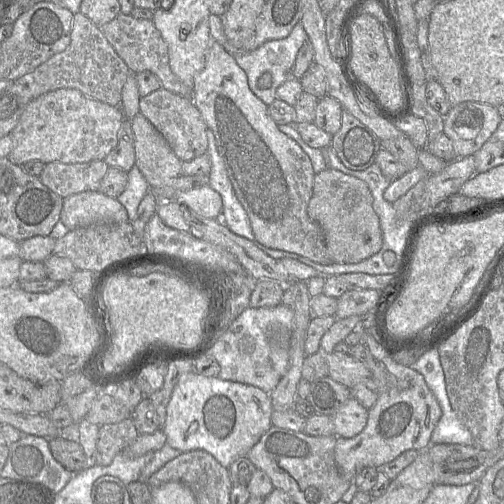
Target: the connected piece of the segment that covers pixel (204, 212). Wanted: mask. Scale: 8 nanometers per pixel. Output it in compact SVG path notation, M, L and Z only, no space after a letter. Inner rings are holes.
M209 185L179 194L175 201L208 219L221 219L223 202L220 194Z

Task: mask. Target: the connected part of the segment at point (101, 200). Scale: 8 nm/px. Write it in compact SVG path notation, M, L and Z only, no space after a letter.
M86 191L63 199L60 221L73 230L96 223L124 224L129 222L129 218L117 198L100 191Z

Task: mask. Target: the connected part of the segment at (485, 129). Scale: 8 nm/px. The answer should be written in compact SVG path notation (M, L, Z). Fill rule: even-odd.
M466 101L444 116L443 133L452 141L457 158L471 156L491 137L502 117L496 107Z

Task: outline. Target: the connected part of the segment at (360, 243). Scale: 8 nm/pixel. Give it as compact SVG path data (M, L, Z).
M333 168L315 174L307 213L320 226L333 263L357 263L378 253L382 247L383 235L379 217L373 209L373 196L361 179Z

